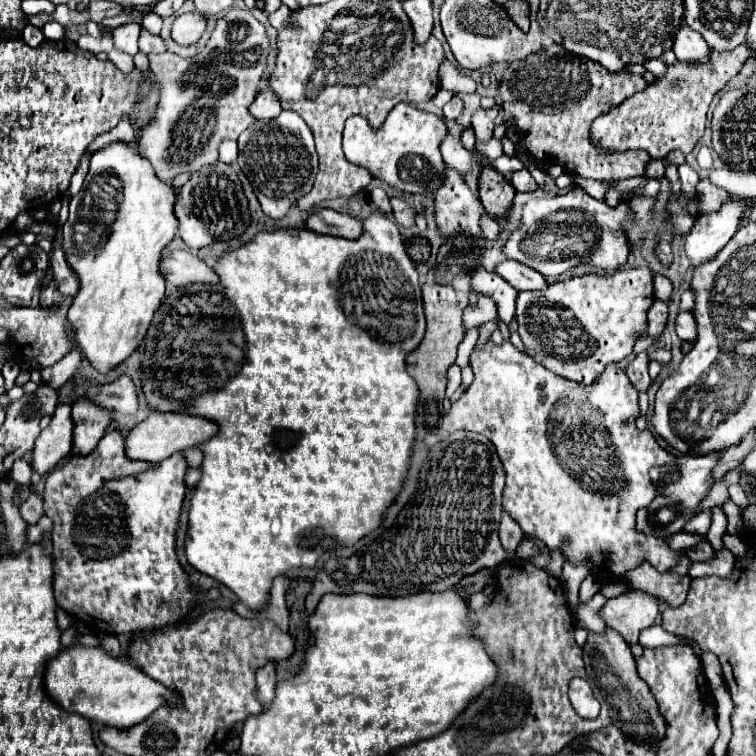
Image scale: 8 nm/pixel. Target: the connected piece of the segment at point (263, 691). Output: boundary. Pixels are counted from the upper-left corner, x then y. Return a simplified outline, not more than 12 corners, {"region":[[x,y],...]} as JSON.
{"region":[[272,663],[256,671],[256,699],[270,705],[276,673]]}

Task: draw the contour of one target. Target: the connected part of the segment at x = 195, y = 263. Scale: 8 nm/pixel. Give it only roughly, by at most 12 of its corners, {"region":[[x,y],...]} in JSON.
{"region":[[164,251],[160,267],[174,287],[218,285],[216,271],[188,251]]}

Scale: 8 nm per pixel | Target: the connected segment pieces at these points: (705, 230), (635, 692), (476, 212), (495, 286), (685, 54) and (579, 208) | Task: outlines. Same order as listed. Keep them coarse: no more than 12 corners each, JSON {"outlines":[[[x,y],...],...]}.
{"outlines":[[[734,197],[698,215],[686,237],[692,269],[734,237],[744,201]],[[612,629],[584,645],[588,677],[630,741],[658,745],[666,721]],[[446,167],[435,195],[435,221],[444,237],[480,237],[484,207],[462,177]],[[478,267],[472,287],[490,295],[498,317],[514,319],[518,291],[500,275]],[[682,25],[674,31],[674,53],[684,63],[708,61],[700,33]],[[532,199],[504,245],[546,277],[628,259],[628,201]]]}

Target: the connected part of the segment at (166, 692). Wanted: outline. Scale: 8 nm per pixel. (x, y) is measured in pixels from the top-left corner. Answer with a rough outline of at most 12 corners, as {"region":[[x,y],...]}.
{"region":[[72,645],[44,685],[62,709],[118,729],[176,691],[102,647]]}

